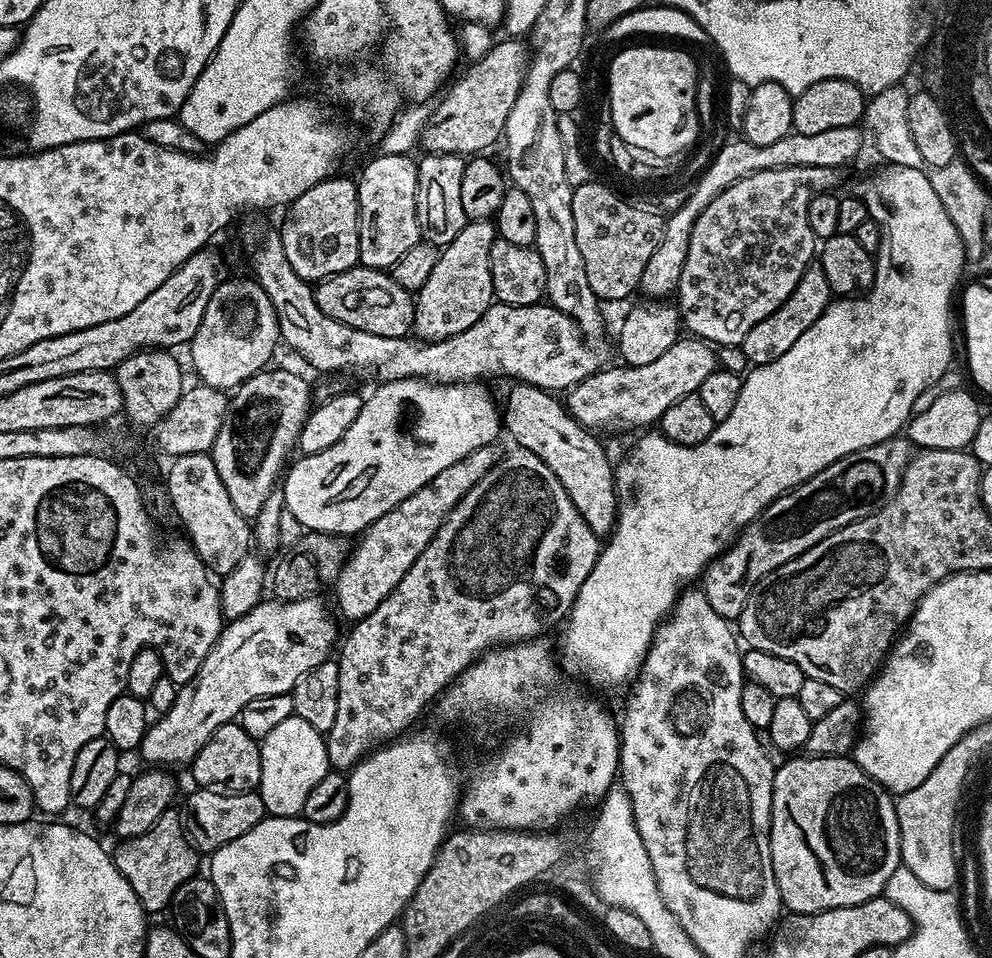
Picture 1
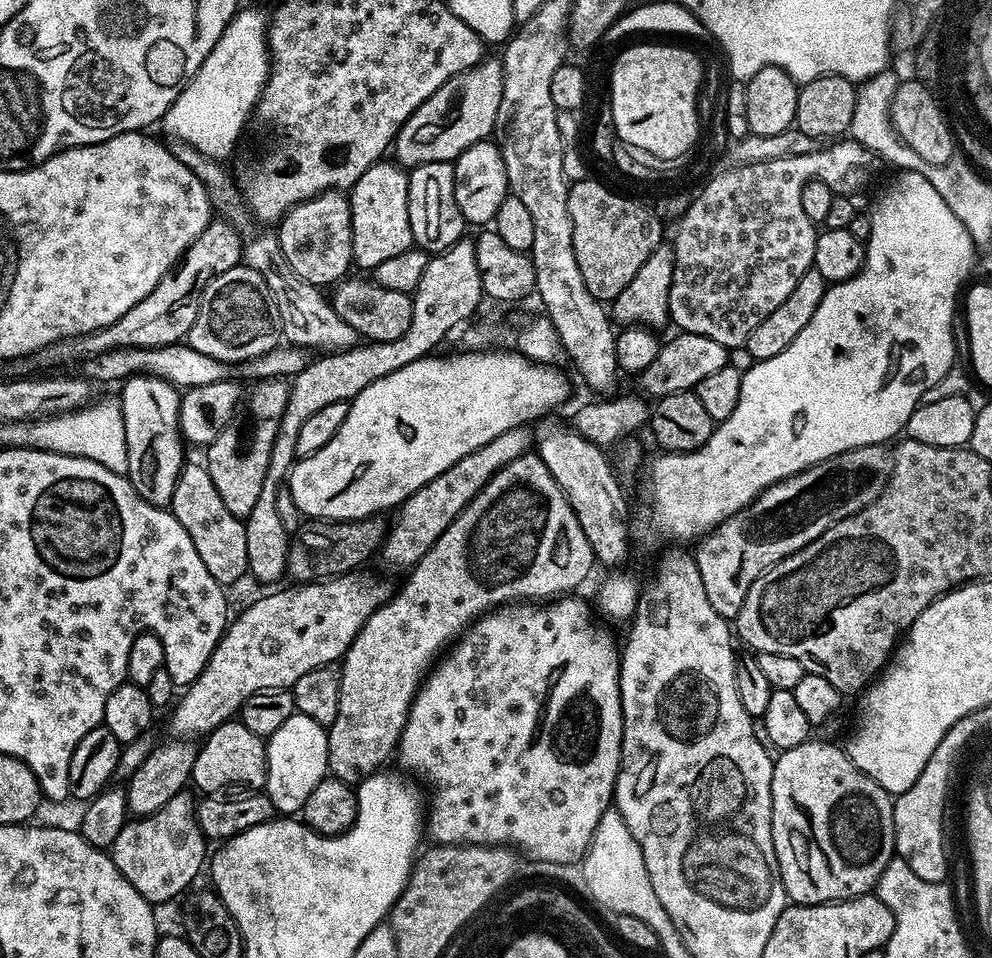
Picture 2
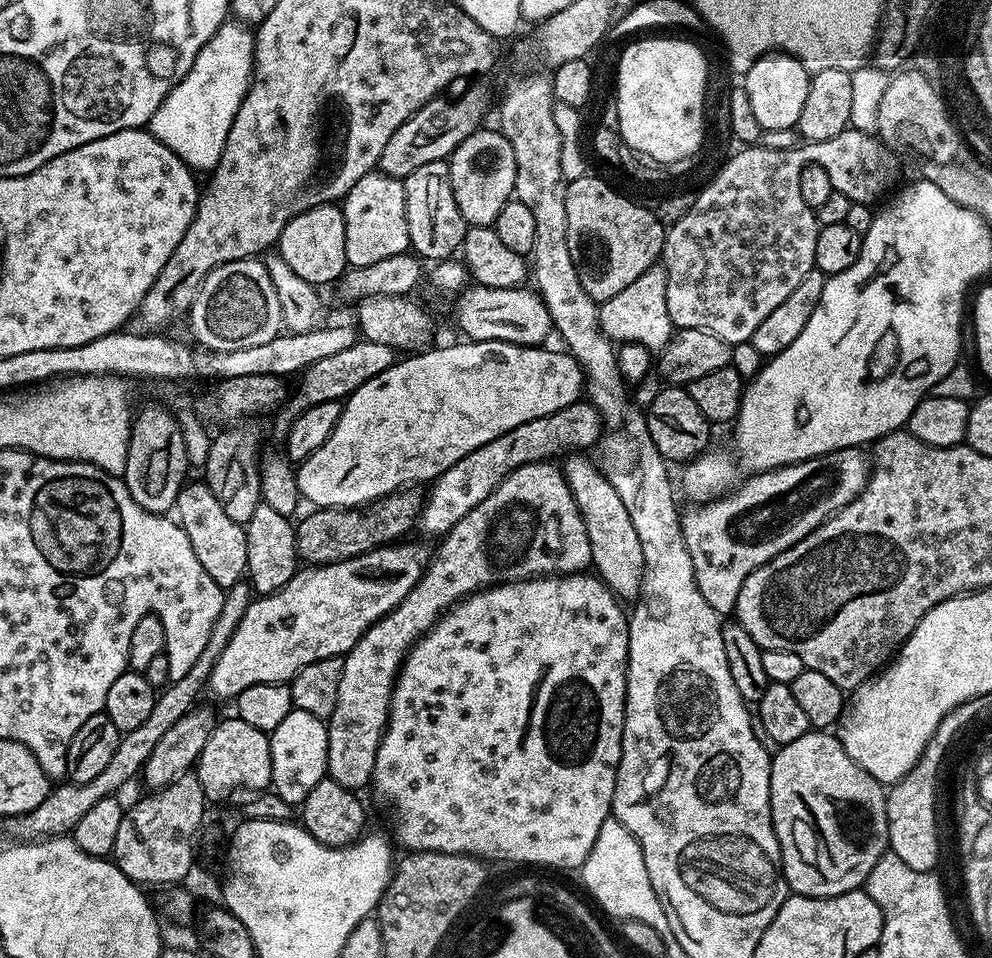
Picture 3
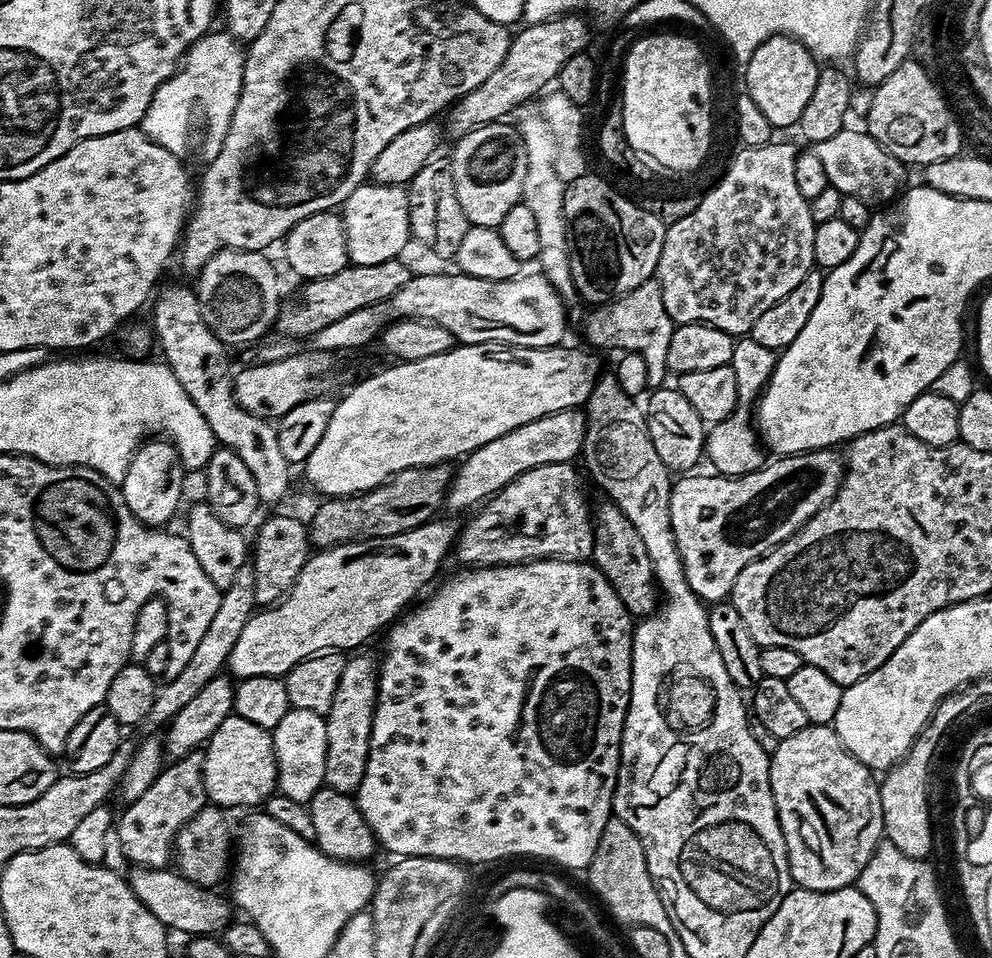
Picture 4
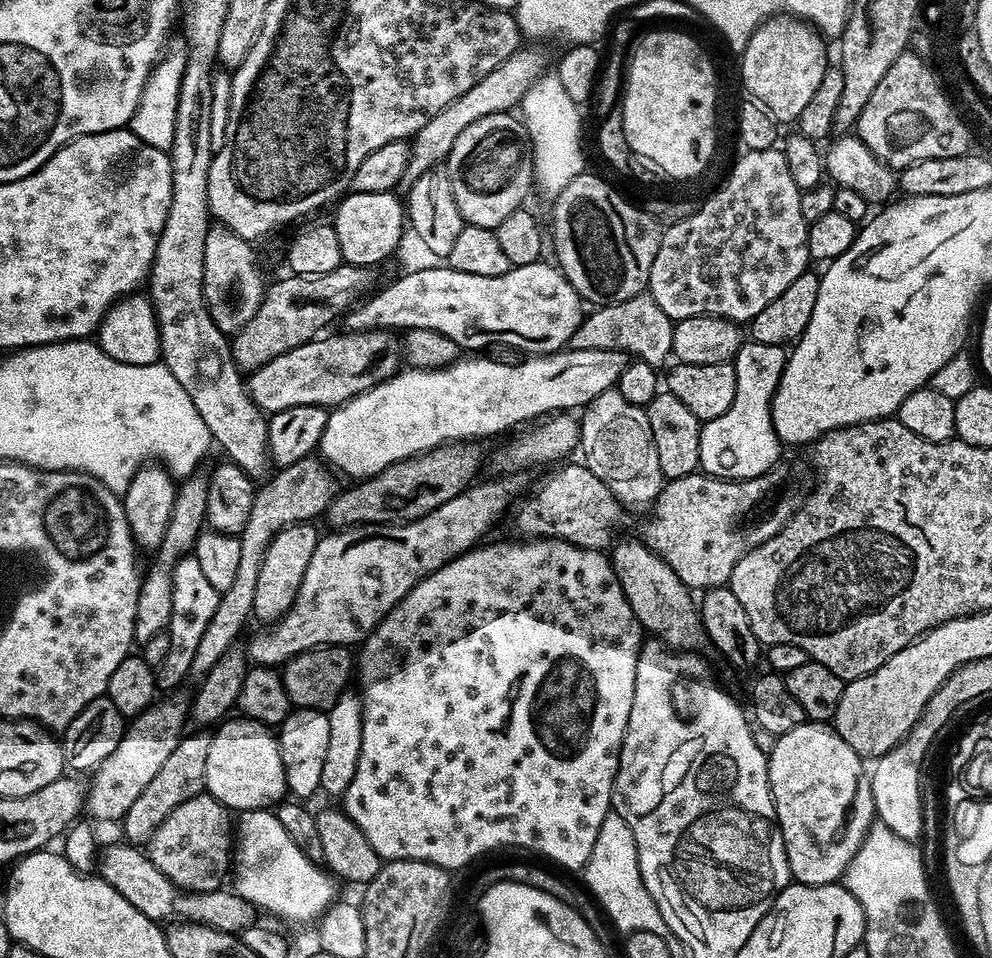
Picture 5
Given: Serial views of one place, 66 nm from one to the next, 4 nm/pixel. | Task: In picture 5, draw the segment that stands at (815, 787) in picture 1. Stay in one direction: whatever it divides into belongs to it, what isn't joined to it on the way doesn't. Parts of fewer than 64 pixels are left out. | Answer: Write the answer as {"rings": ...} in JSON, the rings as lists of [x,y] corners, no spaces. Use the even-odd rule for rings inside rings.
{"rings":[[[805,722],[794,726],[794,730],[783,732],[775,737],[776,744],[767,753],[768,757],[768,781],[772,787],[772,800],[776,803],[776,821],[780,824],[780,833],[786,846],[786,858],[788,859],[788,871],[791,879],[797,884],[835,884],[847,872],[852,859],[858,854],[868,832],[871,830],[874,821],[877,819],[876,807],[872,804],[872,781],[864,778],[860,780],[860,764],[862,758],[855,752],[847,742],[836,733],[835,727],[828,722]]]}

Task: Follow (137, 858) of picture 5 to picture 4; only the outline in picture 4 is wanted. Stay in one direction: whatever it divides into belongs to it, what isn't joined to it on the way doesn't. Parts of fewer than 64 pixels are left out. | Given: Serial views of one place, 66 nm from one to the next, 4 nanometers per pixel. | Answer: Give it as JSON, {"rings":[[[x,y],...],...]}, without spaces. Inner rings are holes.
{"rings":[[[139,866],[133,867],[131,871],[132,893],[140,899],[142,906],[146,906],[150,914],[154,914],[154,918],[158,918],[158,922],[164,924],[165,929],[173,933],[174,931],[185,932],[185,937],[188,938],[220,934],[233,919],[234,908],[227,899],[224,901],[211,887],[187,880],[179,871]]]}

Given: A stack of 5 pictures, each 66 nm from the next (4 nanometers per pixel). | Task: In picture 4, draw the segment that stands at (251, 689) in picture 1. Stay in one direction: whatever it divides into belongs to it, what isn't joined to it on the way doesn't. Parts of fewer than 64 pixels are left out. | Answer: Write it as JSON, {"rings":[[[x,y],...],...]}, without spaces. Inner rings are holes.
{"rings":[[[430,519],[422,526],[406,530],[402,534],[370,536],[313,551],[288,595],[283,600],[252,613],[238,642],[234,642],[234,650],[226,665],[227,671],[240,680],[255,676],[283,678],[294,666],[298,666],[300,660],[305,660],[308,656],[319,656],[321,652],[333,650],[359,649],[356,648],[359,644],[366,643],[379,628],[387,629],[417,599],[415,596],[435,578],[440,563],[450,556],[458,528],[450,521],[440,519]]]}

